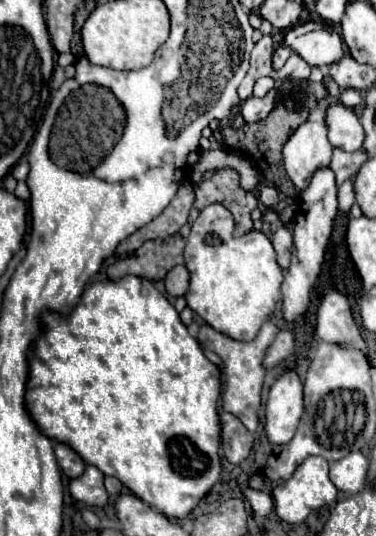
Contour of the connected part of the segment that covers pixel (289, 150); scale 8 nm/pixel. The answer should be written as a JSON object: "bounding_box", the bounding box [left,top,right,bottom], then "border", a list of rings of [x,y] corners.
{"bounding_box":[283,121,333,189],"border":[[[305,121],[285,143],[283,163],[293,185],[307,189],[317,169],[329,167],[333,145],[327,139],[327,127],[323,121]]]}

